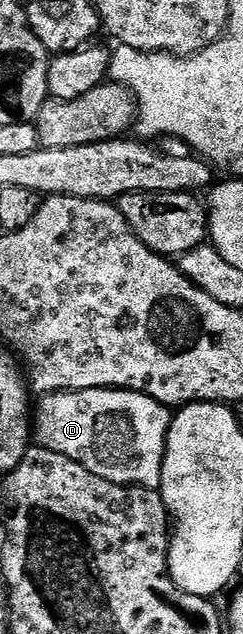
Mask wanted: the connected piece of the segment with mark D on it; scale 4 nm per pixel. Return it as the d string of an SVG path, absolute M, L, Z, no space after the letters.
M71 389L41 396L39 401L40 406L34 409L34 441L39 448L66 455L110 483L159 490L168 428L173 419L169 406L129 389Z

